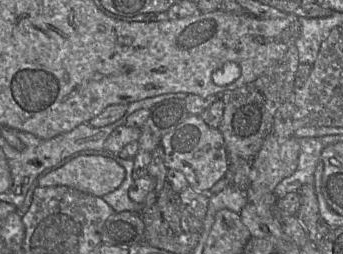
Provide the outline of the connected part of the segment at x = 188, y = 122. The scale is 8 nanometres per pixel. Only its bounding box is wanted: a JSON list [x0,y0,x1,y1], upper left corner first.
[160,115,229,193]

